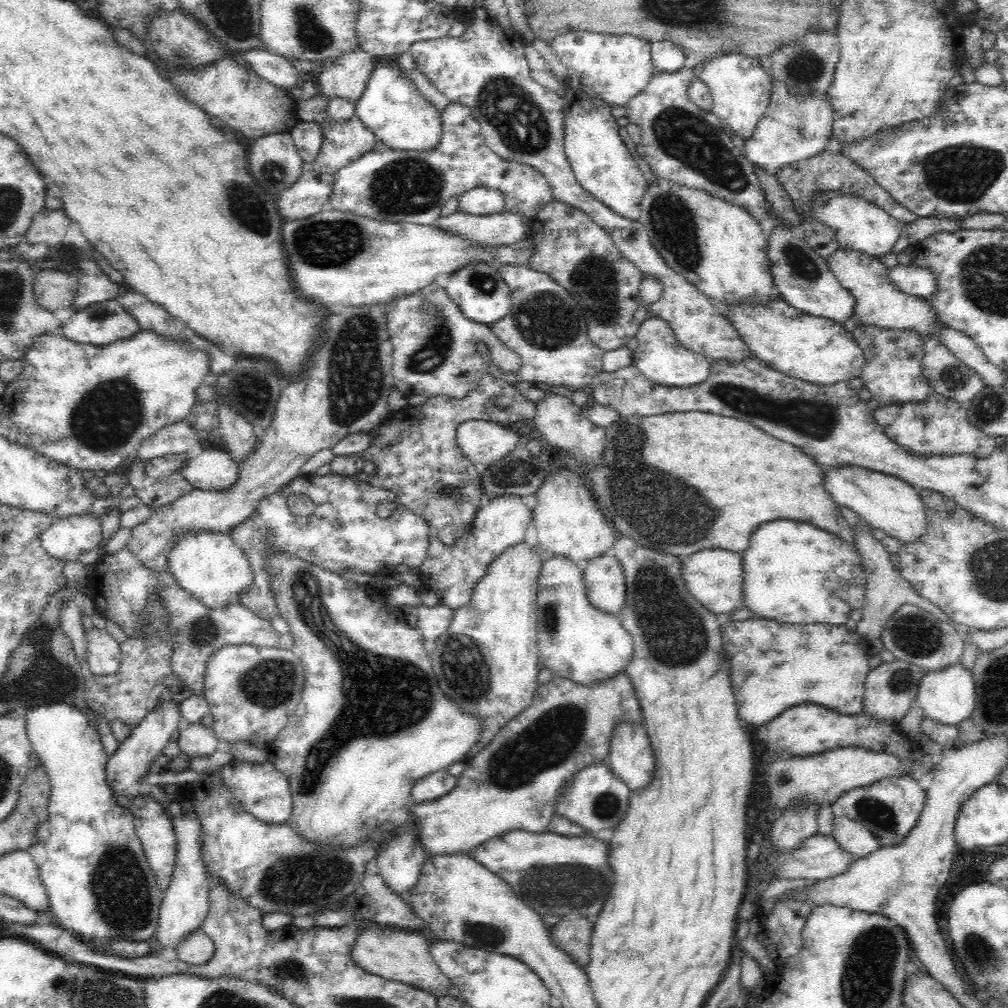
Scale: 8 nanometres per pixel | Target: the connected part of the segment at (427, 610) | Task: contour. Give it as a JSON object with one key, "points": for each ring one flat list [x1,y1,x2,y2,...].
{"points":[[441,602,436,606,422,605,414,610,417,614,417,630,424,636,426,641,437,643,448,631,452,624,455,610]]}

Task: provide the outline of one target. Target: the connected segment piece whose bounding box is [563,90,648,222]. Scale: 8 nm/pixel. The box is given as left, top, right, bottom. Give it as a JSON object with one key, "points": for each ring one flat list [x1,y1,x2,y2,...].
{"points":[[576,90,574,95,568,97,564,102,564,143,565,156,573,171,573,176,590,196,603,202,608,209,622,218,631,219,634,222,640,220,640,203,648,190,644,174,639,165,627,148,622,137,618,133,619,126,612,115,612,106,588,96,585,92]]}

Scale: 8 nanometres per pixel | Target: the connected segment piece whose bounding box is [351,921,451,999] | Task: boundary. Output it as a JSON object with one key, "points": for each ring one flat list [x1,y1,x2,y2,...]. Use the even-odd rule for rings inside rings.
{"points":[[369,923,361,928,352,949,352,958,364,971,389,979,391,983,404,984,432,993,437,999,448,996,451,982,444,977,428,950,430,937,424,932,394,930,389,926]]}

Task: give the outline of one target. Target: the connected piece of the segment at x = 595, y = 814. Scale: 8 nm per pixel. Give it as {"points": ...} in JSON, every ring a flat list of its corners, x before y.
{"points":[[607,764,588,766,573,778,567,792,557,798,557,813,580,826,584,832,614,830,628,812,630,795,626,784,611,772]]}

